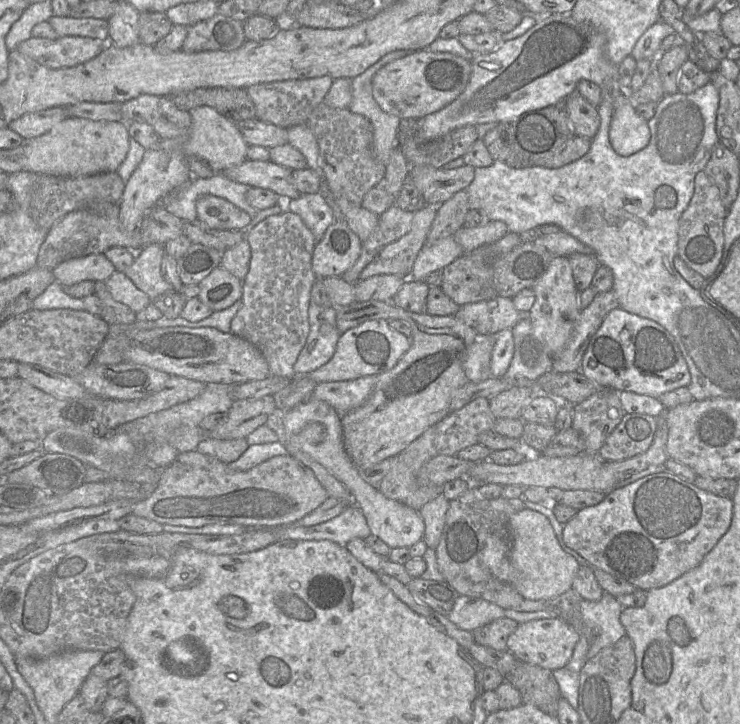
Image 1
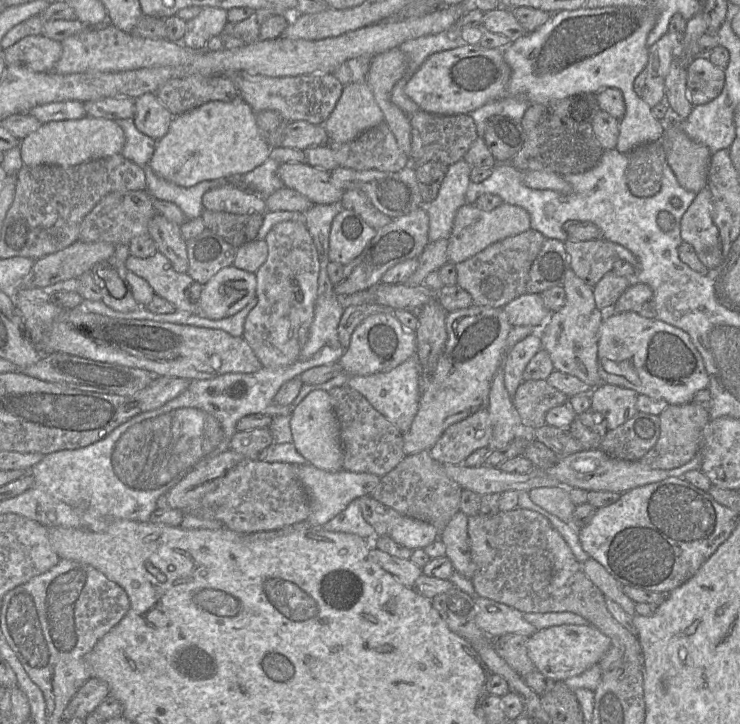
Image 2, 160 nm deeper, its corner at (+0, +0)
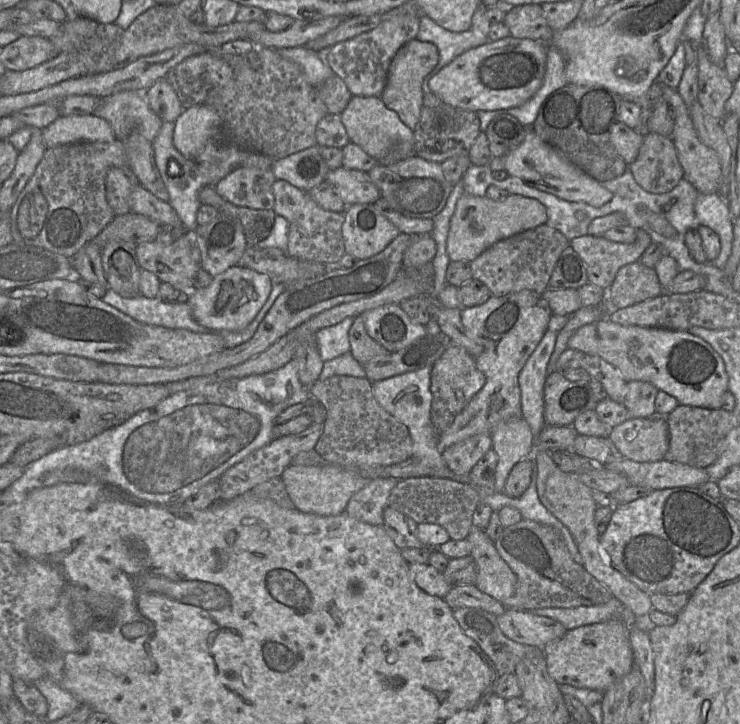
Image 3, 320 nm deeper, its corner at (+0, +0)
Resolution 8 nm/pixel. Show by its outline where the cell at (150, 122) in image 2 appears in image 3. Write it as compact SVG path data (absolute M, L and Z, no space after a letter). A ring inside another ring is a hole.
M166 78L146 89L150 109L163 122L175 122L184 110L172 85Z

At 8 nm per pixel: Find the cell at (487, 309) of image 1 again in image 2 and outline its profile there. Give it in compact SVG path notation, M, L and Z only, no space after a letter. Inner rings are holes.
M526 293L503 307L512 326L541 326L551 312L544 306L540 294Z

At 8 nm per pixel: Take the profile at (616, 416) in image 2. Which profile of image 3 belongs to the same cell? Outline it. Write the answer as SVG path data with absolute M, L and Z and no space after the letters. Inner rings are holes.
M644 381L627 383L627 394L623 405L632 418L646 418L655 415L655 398L659 389Z

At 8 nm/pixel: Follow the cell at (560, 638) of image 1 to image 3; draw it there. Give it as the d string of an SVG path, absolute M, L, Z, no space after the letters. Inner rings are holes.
M611 619L608 621L583 625L568 630L562 637L543 647L549 675L560 684L577 688L606 691L632 669L634 655L630 642L632 625Z

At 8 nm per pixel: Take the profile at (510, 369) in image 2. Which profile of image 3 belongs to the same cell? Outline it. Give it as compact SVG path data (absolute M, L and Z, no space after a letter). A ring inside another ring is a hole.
M546 331L518 375L522 417L528 422L534 439L545 425L543 389L557 334Z

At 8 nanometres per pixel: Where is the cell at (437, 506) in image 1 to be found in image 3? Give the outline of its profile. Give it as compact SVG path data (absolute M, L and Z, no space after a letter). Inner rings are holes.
M473 526L467 539L472 547L470 556L477 565L474 585L503 604L515 591L516 574L500 556L485 530Z

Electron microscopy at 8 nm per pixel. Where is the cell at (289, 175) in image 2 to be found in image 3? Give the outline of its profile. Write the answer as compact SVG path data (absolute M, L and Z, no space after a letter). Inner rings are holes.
M340 167L330 170L325 181L334 188L347 207L356 203L373 204L381 198L367 172Z

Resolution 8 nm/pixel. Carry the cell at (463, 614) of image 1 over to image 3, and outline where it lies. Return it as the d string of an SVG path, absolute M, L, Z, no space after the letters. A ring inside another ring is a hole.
M506 609L502 615L497 616L497 622L511 640L539 648L568 631L559 621L528 610Z

